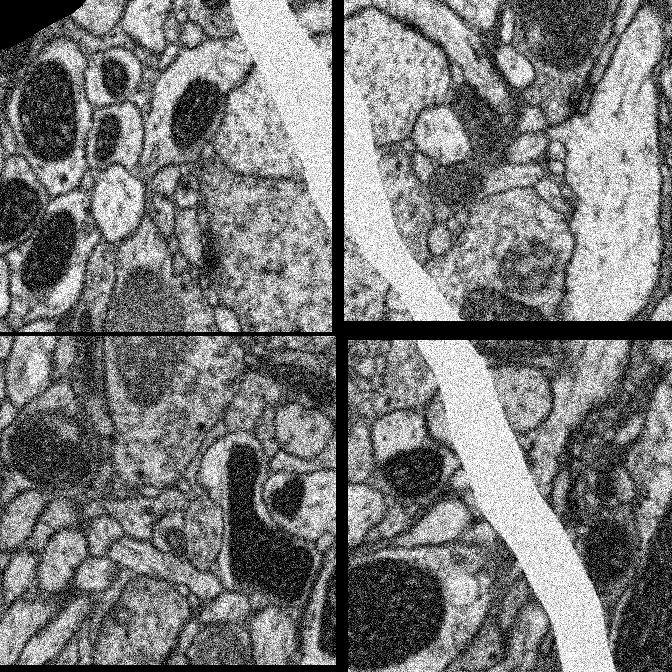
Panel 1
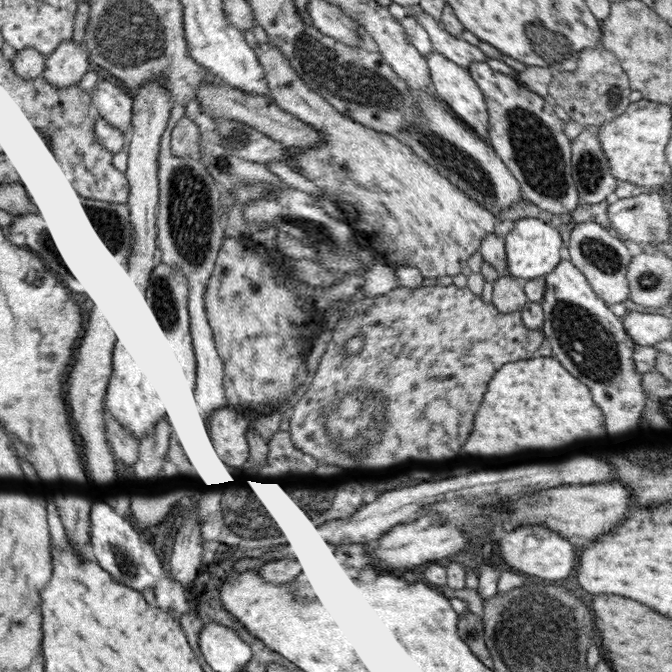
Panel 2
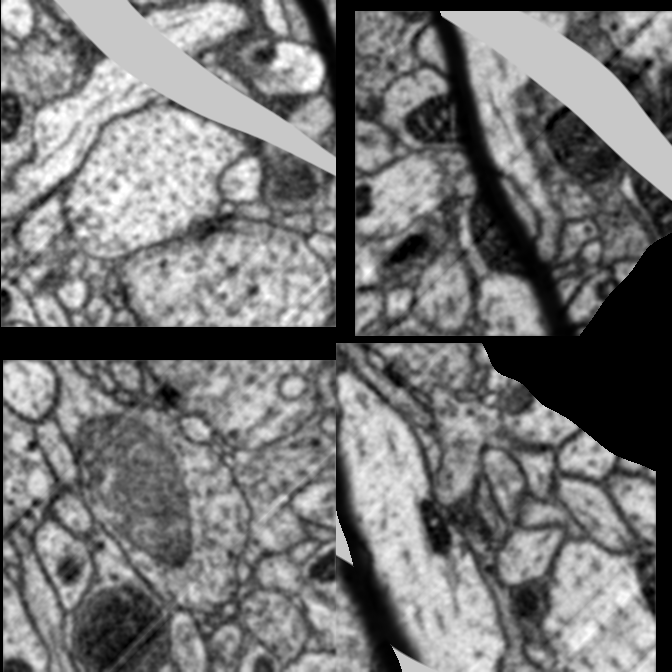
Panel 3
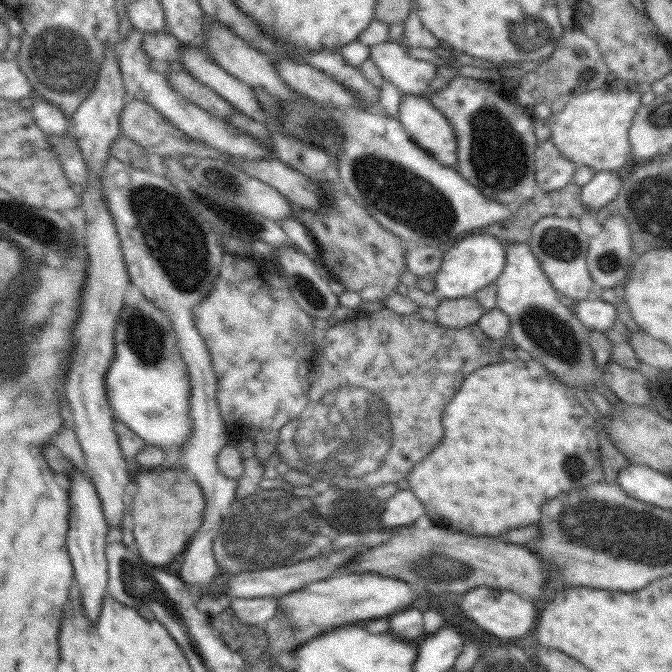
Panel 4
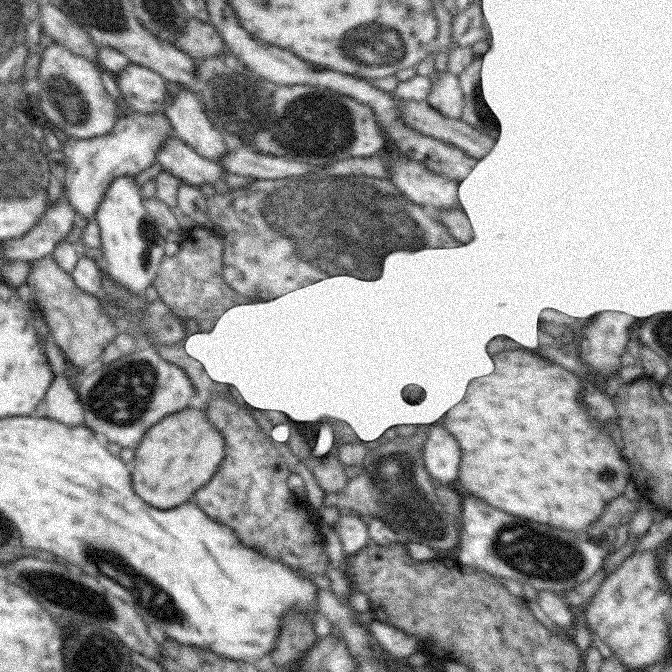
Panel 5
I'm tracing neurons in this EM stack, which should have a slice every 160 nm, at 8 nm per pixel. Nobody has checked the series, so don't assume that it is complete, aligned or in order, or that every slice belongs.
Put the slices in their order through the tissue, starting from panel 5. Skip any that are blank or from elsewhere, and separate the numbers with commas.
5, 3, 1, 2, 4

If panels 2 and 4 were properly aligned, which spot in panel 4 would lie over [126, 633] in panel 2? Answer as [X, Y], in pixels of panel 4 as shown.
[134, 642]

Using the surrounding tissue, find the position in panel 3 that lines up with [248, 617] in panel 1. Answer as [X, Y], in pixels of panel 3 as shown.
[412, 320]

